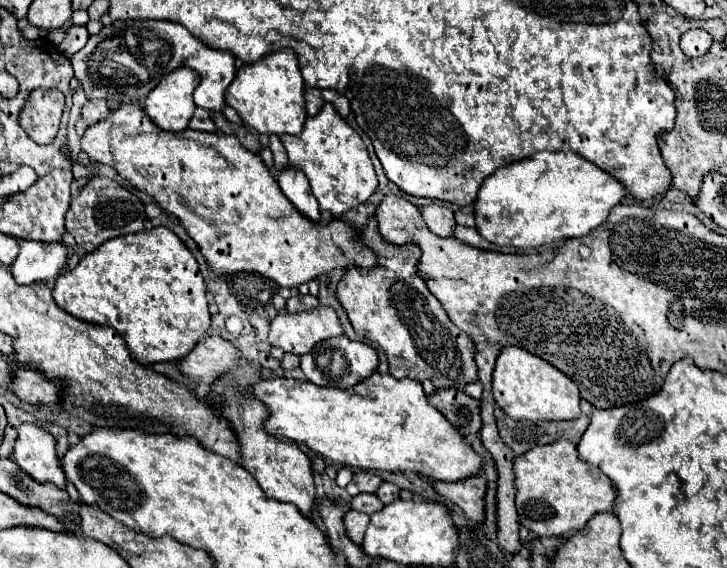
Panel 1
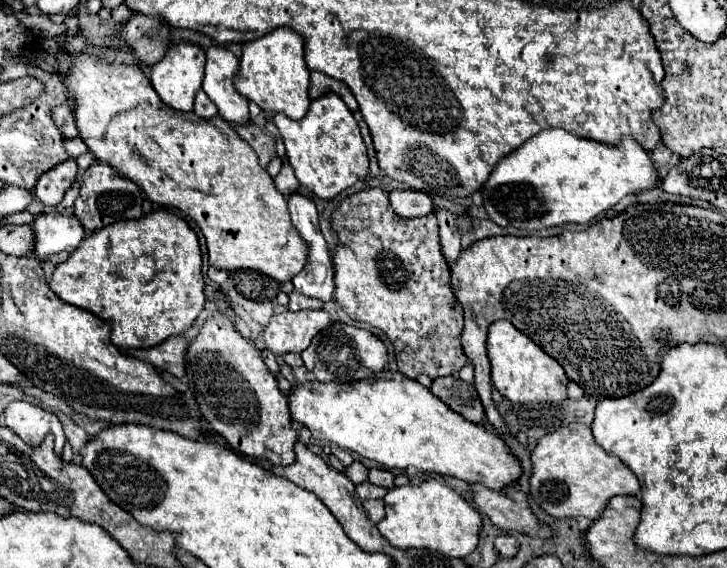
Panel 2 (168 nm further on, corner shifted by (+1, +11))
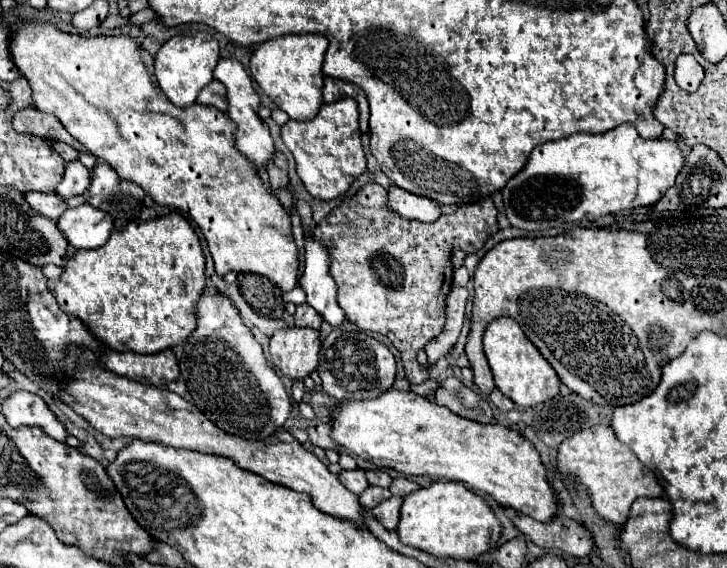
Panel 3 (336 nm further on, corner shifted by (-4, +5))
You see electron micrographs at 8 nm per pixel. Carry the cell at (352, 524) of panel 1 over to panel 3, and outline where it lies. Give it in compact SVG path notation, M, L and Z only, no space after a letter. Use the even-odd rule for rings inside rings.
M391 496L389 500L385 500L385 502L381 502L379 506L373 508L375 518L377 518L387 530L395 530L395 528L397 528L399 512L401 512L401 502L403 502L403 498Z

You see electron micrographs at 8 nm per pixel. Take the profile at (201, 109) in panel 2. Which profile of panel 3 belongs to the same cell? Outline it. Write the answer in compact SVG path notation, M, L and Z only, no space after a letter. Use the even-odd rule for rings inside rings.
M213 80L209 86L205 86L205 90L201 90L201 94L197 96L197 102L207 104L207 106L215 106L221 112L227 110L227 98L225 98L225 86L221 86L221 82Z

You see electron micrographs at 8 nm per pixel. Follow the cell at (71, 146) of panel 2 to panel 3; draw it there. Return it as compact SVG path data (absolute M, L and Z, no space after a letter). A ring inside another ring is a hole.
M51 142L51 146L53 146L53 150L65 160L65 162L69 162L69 160L77 160L79 158L79 152L75 150L75 148L71 148L69 144L61 144L61 142Z

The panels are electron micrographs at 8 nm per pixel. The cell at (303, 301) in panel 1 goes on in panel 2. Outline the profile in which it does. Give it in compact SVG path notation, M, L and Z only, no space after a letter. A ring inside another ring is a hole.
M292 292L290 294L290 304L288 304L288 308L290 310L306 310L306 308L322 308L324 306L324 302L322 300L316 300L316 298L308 298L308 296L304 296L304 294L300 294L300 292Z

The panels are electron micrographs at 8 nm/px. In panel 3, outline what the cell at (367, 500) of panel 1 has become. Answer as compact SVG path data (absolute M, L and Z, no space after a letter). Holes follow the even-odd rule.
M369 486L363 494L359 494L359 502L365 508L373 508L373 506L377 506L379 502L383 502L387 498L391 498L389 488L377 488L377 486Z

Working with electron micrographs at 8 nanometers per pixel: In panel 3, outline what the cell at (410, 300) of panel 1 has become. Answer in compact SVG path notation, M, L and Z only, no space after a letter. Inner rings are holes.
M369 182L367 186L363 186L361 190L357 190L355 196L347 198L341 206L337 206L327 218L323 218L323 220L313 228L313 236L315 236L315 240L319 240L323 246L327 246L327 252L329 252L329 258L331 258L329 272L331 272L335 284L337 284L337 302L339 302L339 306L343 308L347 320L353 322L353 324L357 324L361 330L371 330L371 332L379 332L379 334L387 336L387 338L391 340L391 344L393 344L393 346L399 350L399 354L401 354L401 360L403 360L403 366L405 366L405 372L407 372L407 380L413 382L413 384L421 384L421 382L425 382L425 380L429 378L429 370L419 366L419 362L417 362L417 352L419 352L431 338L435 338L435 336L443 330L443 326L445 326L445 298L447 298L447 294L451 292L451 272L453 272L453 270L451 270L451 250L453 250L453 248L461 248L461 250L465 250L465 252L477 252L477 250L487 242L487 238L493 236L493 234L499 230L499 224L497 224L497 208L495 208L493 200L487 196L487 198L475 202L475 204L463 204L463 206L459 206L453 214L439 216L435 222L425 224L425 222L419 222L419 220L405 220L405 218L399 218L397 214L393 214L393 212L385 206L385 202L387 202L387 190L385 190L383 186L379 186L377 182Z

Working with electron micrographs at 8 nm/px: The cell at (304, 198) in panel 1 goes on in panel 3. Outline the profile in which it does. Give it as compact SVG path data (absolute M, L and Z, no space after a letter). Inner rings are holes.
M305 236L305 274L301 288L307 292L307 302L321 314L331 326L339 326L345 320L343 310L337 304L337 286L329 276L329 254L327 248L313 236Z

